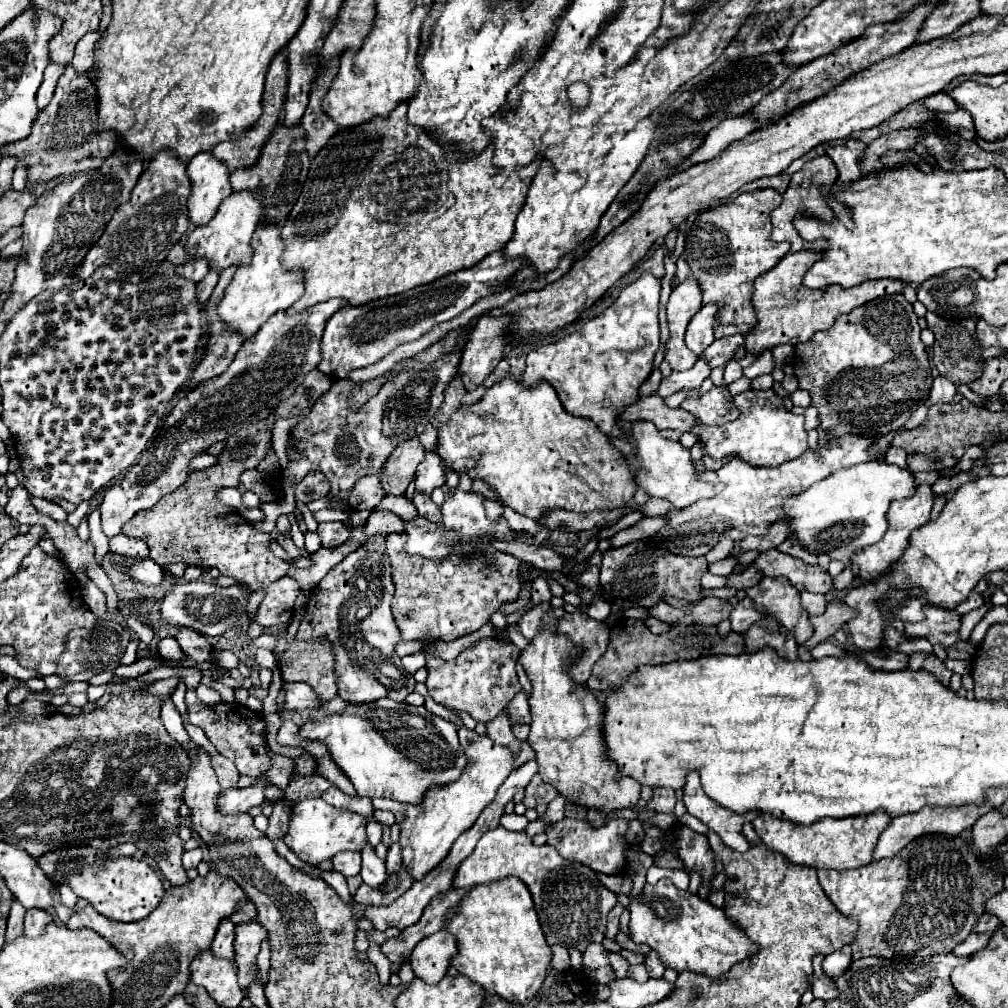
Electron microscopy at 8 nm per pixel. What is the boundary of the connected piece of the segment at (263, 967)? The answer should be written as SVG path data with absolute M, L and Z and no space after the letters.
M268 940L262 942L260 954L258 954L258 966L260 966L260 980L268 982L268 966L270 966L270 946L268 946Z

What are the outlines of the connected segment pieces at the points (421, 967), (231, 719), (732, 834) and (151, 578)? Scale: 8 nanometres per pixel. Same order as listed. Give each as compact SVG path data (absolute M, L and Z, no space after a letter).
M440 930L426 940L420 940L410 954L412 970L418 978L428 984L436 984L446 976L450 960L458 954L458 944L454 934Z
M194 690L186 692L186 706L188 706L188 720L194 726L200 726L206 732L206 738L214 744L214 748L232 760L240 774L248 774L252 778L262 776L270 768L270 758L264 750L266 738L264 738L264 722L258 712L248 710L246 706L232 702L232 704L216 704L216 706L204 706Z
M690 772L686 776L684 784L684 804L686 810L702 820L710 830L714 830L726 846L738 852L748 850L748 842L742 836L742 824L752 822L760 812L746 812L746 814L736 814L732 810L726 810L724 806L716 804L706 792L702 790L700 776L698 772Z
M114 554L112 556L112 562L128 562L128 574L146 584L146 586L152 586L152 584L160 584L162 580L168 580L164 574L162 574L162 568L158 564L154 564L154 560L146 558L146 560L136 560L136 558L130 558L130 556L120 556L120 554Z

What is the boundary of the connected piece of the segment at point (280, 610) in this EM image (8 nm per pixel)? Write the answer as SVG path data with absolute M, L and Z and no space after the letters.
M288 576L272 582L266 590L264 600L260 602L260 606L256 610L254 622L264 628L270 628L276 624L286 624L292 616L292 608L294 608L298 590L300 590L298 582Z

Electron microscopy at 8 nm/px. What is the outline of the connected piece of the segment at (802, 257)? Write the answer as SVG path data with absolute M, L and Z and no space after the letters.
M804 250L804 252L790 252L786 254L772 270L758 276L754 282L752 306L756 312L756 326L746 334L746 350L752 354L762 354L778 344L798 344L806 342L818 330L828 330L840 314L848 314L854 308L866 304L868 300L888 296L894 292L902 292L902 282L898 280L868 280L852 288L838 288L830 285L822 290L808 290L802 288L802 276L808 268L820 260L820 252Z

